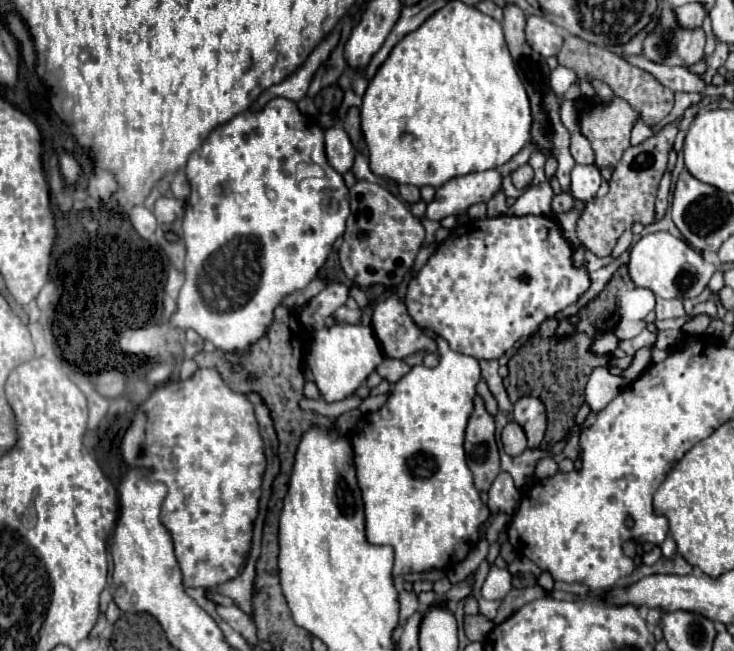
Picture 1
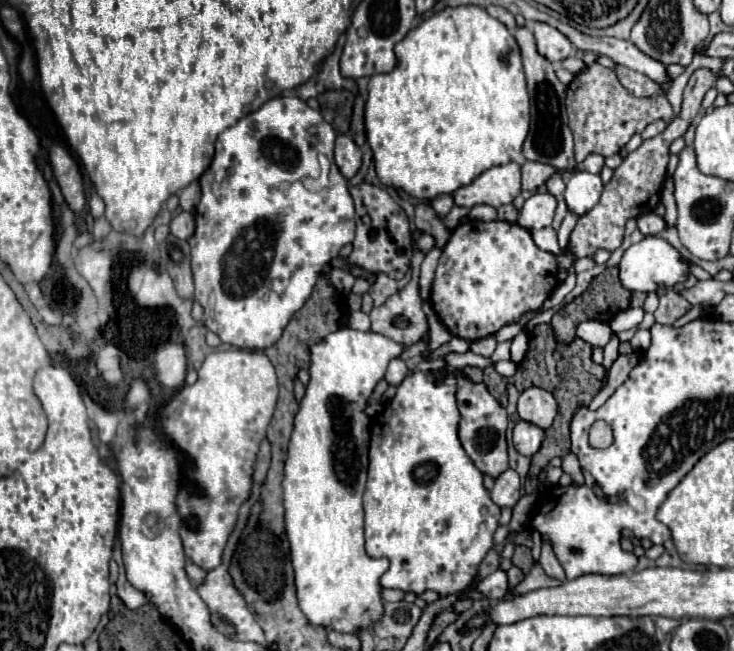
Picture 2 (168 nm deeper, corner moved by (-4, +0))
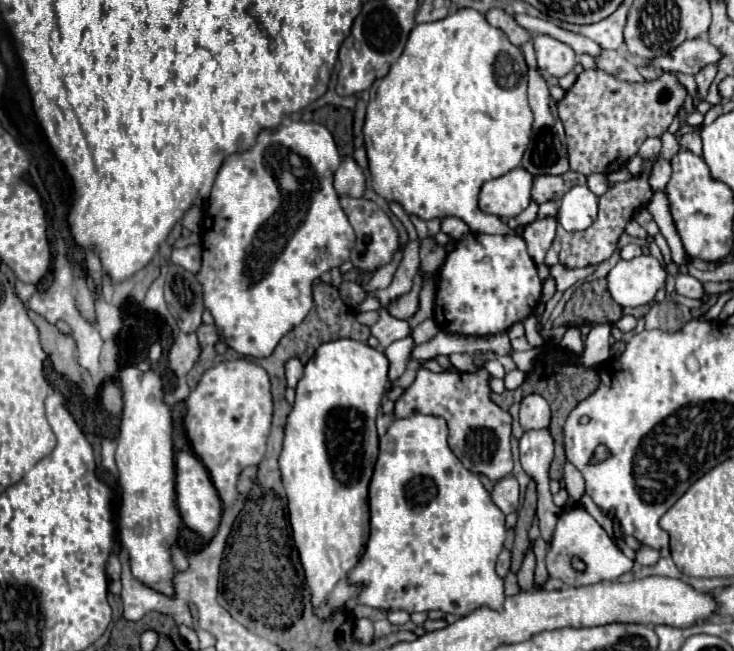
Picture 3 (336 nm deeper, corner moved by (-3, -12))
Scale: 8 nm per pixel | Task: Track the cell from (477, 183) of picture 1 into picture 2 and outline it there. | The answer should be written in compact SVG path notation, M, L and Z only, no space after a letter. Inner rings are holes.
M509 162L505 166L493 166L477 176L471 184L461 186L453 192L453 202L457 206L473 208L475 204L487 204L499 208L513 202L521 192L521 166Z

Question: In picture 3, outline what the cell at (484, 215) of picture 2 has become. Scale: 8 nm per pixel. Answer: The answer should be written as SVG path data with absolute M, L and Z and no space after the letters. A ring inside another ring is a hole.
M472 8L456 10L442 20L418 24L388 76L370 88L370 102L363 126L372 186L378 196L398 202L406 214L422 220L456 216L480 234L512 234L512 228L498 216L480 212L478 192L484 182L504 176L516 168L530 142L532 112L526 100L528 66L518 46L486 22L484 14Z

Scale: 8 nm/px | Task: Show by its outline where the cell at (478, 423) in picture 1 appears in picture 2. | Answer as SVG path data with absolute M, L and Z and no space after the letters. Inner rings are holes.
M459 374L459 388L457 388L457 402L461 412L459 422L459 440L467 452L467 456L473 460L473 464L487 476L497 478L509 468L507 458L507 442L505 442L505 430L507 430L507 412L505 408L487 392L485 384L473 384L467 376Z

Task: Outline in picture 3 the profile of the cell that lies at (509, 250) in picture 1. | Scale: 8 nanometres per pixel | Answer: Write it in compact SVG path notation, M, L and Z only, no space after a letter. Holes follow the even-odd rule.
M468 234L456 242L440 268L434 320L442 330L452 334L490 336L526 320L540 302L540 296L542 282L522 236Z

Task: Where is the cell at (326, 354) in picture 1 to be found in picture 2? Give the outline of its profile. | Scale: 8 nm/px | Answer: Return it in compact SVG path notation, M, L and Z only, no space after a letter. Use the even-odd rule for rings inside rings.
M341 328L327 334L311 348L311 380L305 398L295 416L293 436L285 462L283 504L285 532L291 548L291 564L295 570L295 590L301 612L311 624L341 634L361 634L383 620L383 598L379 578L389 570L387 558L371 558L365 552L363 538L363 490L367 480L367 450L369 450L369 418L365 416L367 398L375 384L383 378L387 364L403 352L399 344L377 334Z

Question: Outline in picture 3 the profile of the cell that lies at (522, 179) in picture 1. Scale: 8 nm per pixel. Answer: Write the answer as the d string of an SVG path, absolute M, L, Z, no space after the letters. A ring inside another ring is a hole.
M566 172L562 176L536 176L532 186L532 200L536 204L548 202L548 200L558 202L576 184L586 184L586 176L576 172Z

